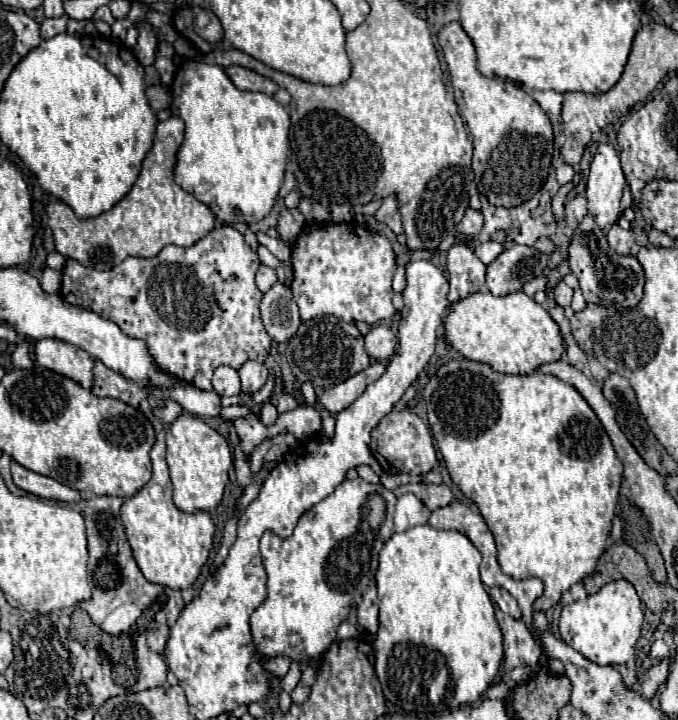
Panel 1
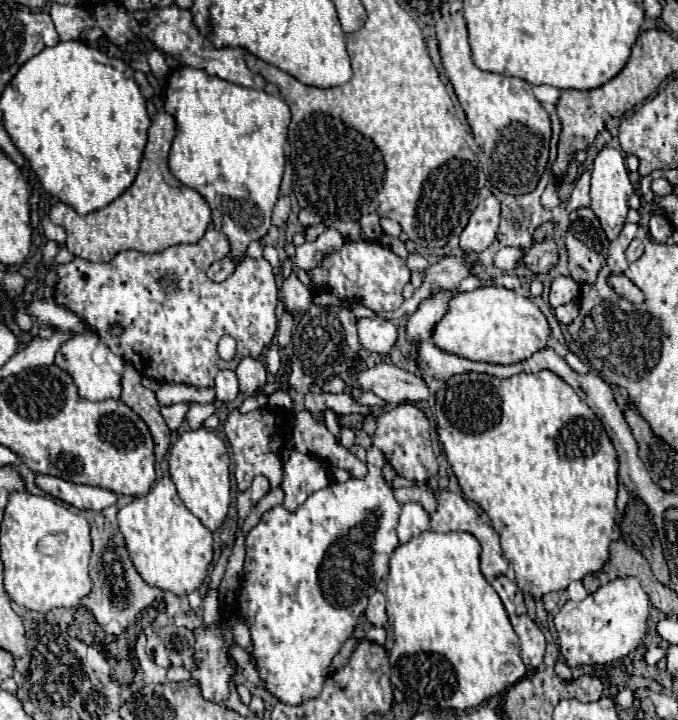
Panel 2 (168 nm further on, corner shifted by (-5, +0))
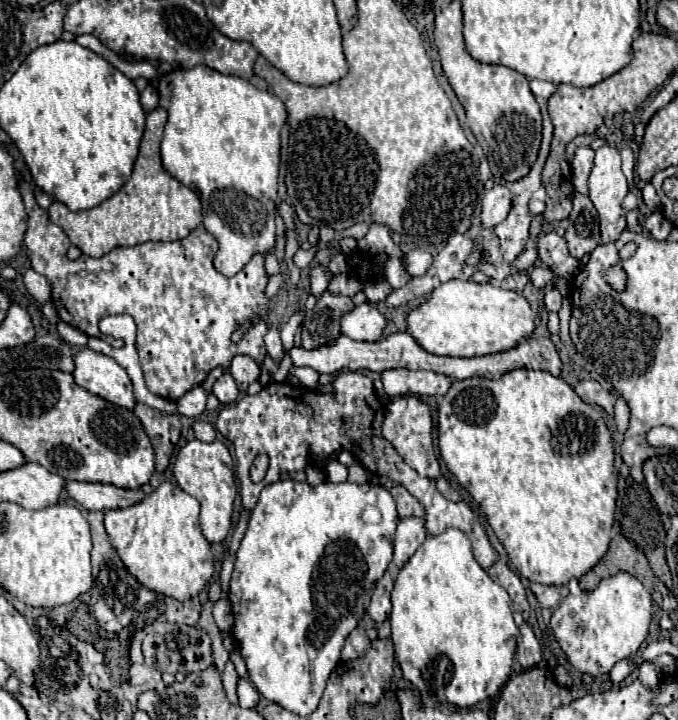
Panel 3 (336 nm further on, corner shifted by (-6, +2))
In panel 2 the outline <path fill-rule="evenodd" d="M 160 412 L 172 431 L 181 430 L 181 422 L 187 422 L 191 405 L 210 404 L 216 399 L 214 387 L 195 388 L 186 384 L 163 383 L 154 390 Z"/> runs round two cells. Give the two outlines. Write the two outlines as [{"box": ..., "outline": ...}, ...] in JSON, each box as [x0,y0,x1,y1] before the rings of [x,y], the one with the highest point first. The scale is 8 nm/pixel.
[{"box":[154,383,216,406],"outline":[[[159,383],[154,394],[160,406],[173,406],[180,402],[210,404],[216,399],[214,387],[195,388],[195,386],[176,383]]]},{"box":[160,402,192,431],"outline":[[[180,402],[180,404],[173,404],[173,406],[160,406],[161,415],[166,421],[167,426],[169,426],[172,431],[181,430],[181,422],[187,422],[188,411],[192,403],[190,402]]]}]

